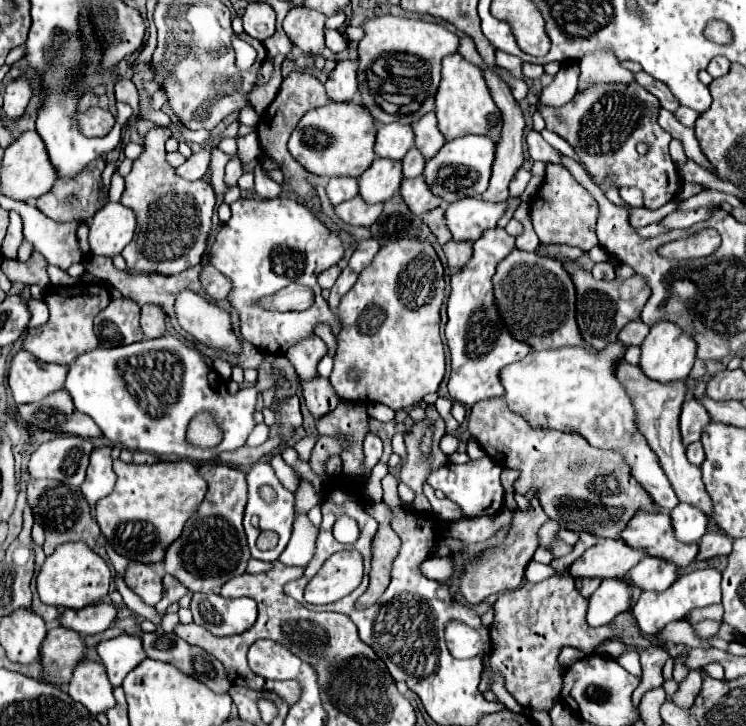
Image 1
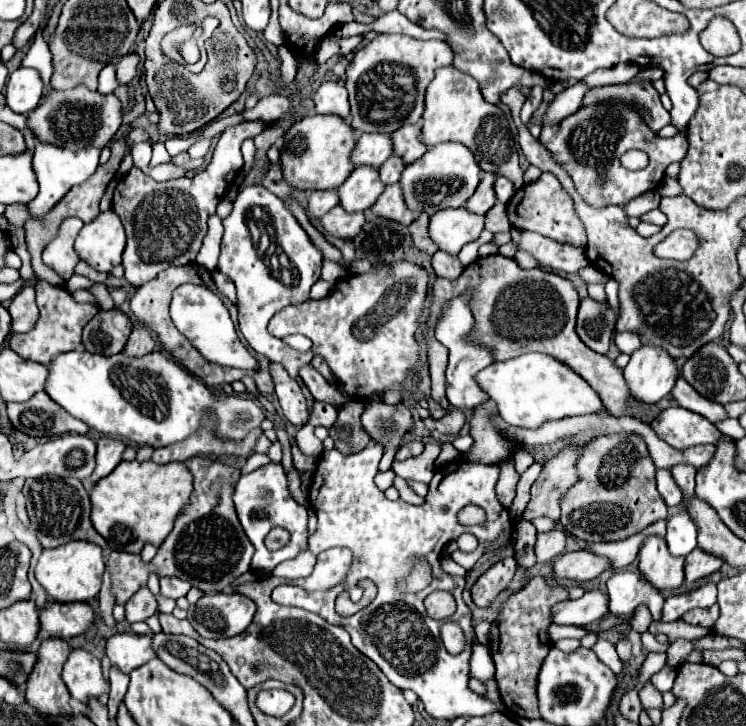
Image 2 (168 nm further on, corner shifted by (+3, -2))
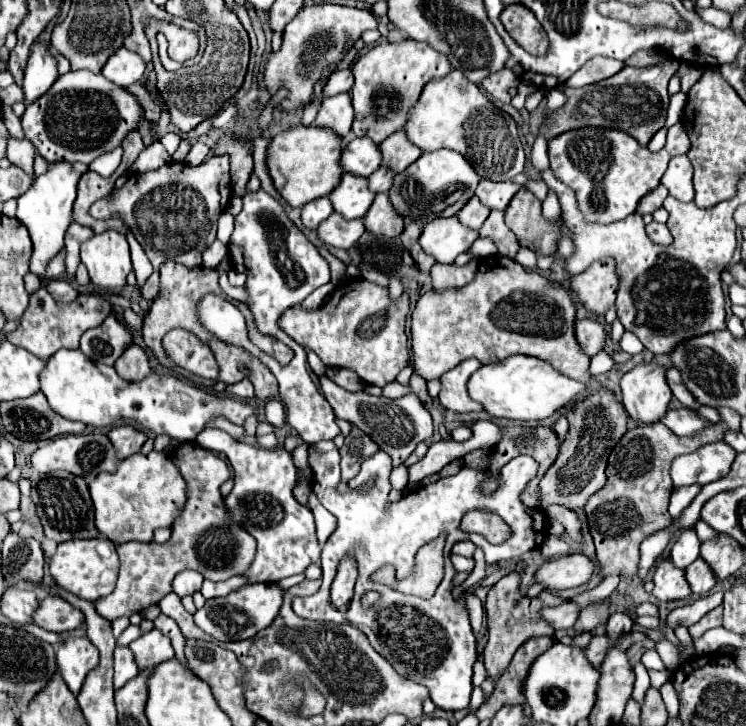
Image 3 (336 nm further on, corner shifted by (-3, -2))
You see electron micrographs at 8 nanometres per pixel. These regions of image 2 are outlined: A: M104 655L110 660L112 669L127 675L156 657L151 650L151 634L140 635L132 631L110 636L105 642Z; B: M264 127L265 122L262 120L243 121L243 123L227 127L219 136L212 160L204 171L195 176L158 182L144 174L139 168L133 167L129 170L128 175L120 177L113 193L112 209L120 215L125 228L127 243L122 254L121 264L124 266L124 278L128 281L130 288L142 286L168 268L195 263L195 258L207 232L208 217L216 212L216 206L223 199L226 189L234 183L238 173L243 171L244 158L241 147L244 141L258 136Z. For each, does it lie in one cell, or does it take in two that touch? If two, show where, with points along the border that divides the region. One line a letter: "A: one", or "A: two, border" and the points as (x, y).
A: one
B: one

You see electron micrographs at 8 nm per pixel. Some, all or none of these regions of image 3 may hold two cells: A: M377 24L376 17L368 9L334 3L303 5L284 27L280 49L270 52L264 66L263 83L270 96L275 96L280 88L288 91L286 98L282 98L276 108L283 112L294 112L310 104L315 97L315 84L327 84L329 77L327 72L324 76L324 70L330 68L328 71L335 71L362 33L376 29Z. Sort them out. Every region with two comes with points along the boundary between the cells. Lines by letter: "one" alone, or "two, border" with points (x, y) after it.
A: one

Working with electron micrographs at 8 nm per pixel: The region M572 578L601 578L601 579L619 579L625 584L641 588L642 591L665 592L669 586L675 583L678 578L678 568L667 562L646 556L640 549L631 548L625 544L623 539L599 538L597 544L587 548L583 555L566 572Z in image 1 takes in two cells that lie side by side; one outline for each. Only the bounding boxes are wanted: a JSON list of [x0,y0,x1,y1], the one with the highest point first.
[[566,538,646,579],[618,556,678,592]]

